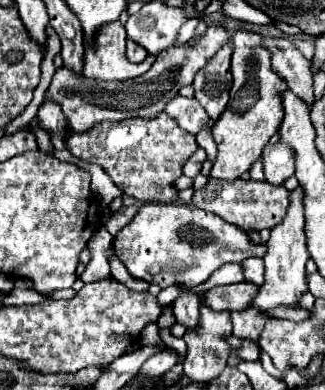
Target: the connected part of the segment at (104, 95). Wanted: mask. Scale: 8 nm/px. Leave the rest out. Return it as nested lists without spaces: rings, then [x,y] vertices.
[[[214,22],[208,26],[208,32],[200,44],[186,44],[180,48],[170,46],[168,50],[162,50],[158,54],[158,60],[146,74],[130,78],[128,82],[92,82],[90,78],[84,78],[82,74],[72,74],[72,70],[62,66],[54,72],[44,98],[60,102],[60,108],[68,118],[68,126],[72,126],[72,134],[88,132],[94,124],[104,120],[120,122],[126,118],[154,118],[164,110],[166,102],[172,100],[182,86],[192,84],[194,74],[208,62],[208,58],[216,54],[216,50],[220,50],[220,46],[228,38],[230,34],[224,30],[224,24]]]

